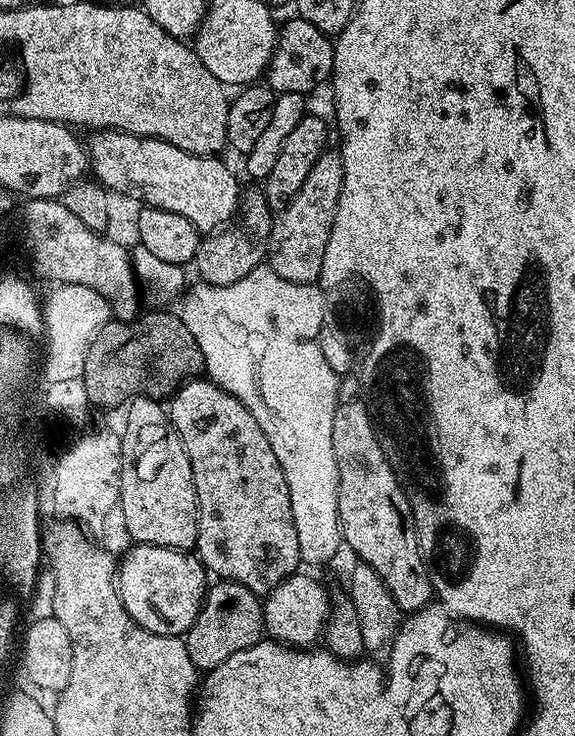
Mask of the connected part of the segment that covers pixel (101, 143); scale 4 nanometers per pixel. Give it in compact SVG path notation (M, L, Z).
M100 130L95 133L86 147L90 157L90 170L99 183L113 193L121 192L124 196L133 196L149 208L170 210L182 214L201 234L211 234L227 225L237 215L240 207L242 187L236 176L216 156L195 156L186 150L178 150L165 140L155 140L149 136L135 136L129 132Z

